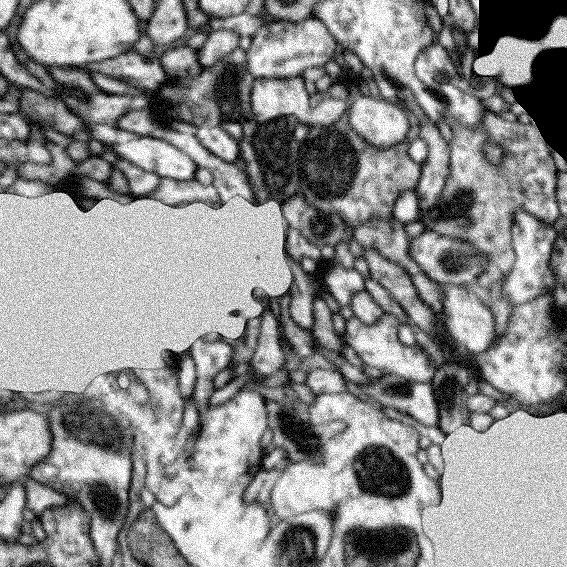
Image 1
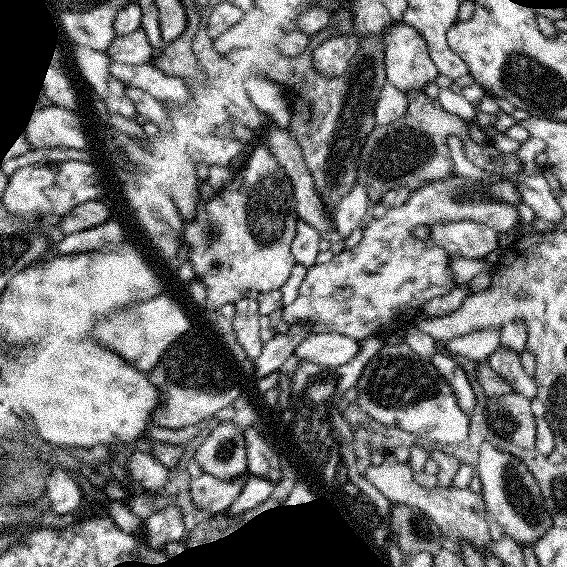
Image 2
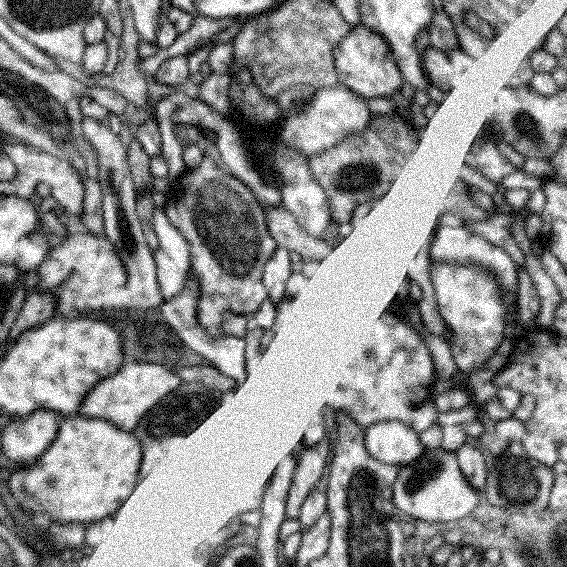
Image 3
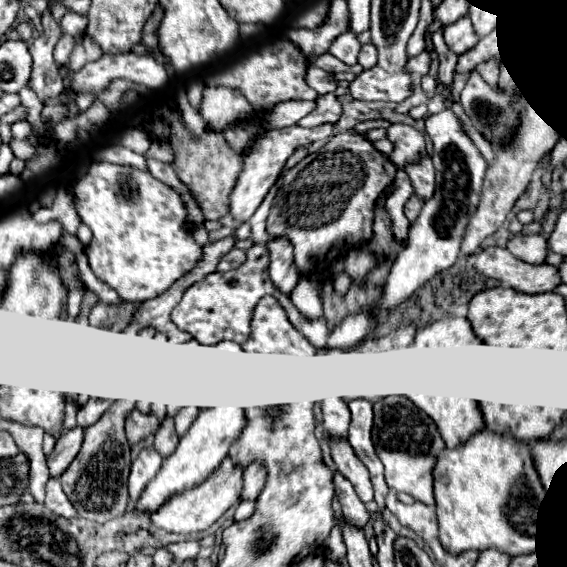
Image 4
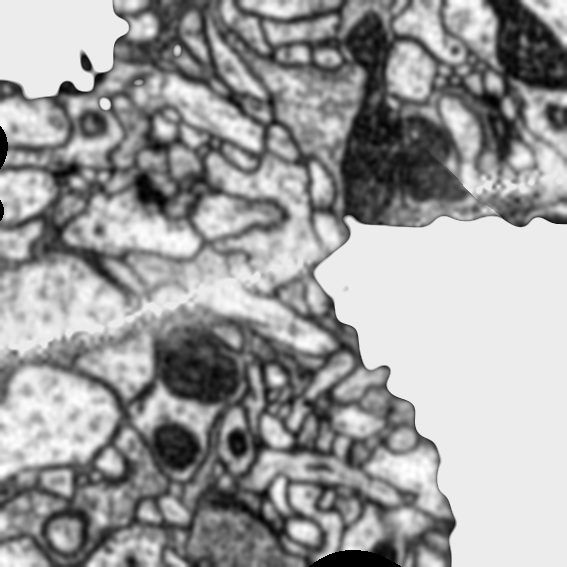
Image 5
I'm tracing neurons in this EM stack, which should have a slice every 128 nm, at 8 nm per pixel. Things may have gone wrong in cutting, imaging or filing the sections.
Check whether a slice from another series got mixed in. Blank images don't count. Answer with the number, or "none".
none

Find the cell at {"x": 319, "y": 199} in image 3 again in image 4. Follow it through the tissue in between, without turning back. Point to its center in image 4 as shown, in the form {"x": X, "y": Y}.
{"x": 264, "y": 162}

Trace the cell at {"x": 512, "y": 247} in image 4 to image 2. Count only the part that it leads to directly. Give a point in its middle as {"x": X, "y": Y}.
{"x": 92, "y": 213}

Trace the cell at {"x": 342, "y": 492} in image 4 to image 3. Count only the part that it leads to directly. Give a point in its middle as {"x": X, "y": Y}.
{"x": 313, "y": 508}

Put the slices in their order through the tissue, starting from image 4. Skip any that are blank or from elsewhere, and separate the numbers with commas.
4, 3, 2, 5, 1

